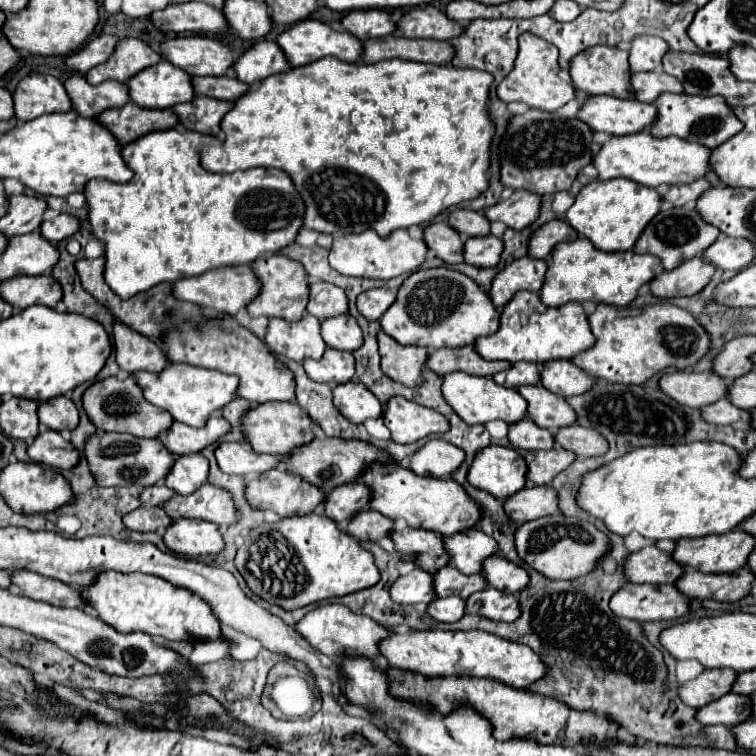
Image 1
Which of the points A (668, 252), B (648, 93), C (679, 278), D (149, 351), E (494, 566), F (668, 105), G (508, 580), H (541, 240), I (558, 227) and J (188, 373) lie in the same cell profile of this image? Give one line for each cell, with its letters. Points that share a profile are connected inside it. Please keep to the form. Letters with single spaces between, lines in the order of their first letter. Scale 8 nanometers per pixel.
A
B
C
D
E G
F
H I
J

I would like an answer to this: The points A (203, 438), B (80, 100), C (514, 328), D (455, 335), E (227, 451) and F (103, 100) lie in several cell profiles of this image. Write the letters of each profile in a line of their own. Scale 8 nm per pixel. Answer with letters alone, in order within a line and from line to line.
A
B F
C
D
E

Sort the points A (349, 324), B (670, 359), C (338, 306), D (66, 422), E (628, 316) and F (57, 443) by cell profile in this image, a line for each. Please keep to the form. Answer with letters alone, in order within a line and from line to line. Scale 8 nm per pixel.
A
B E
C
D
F

